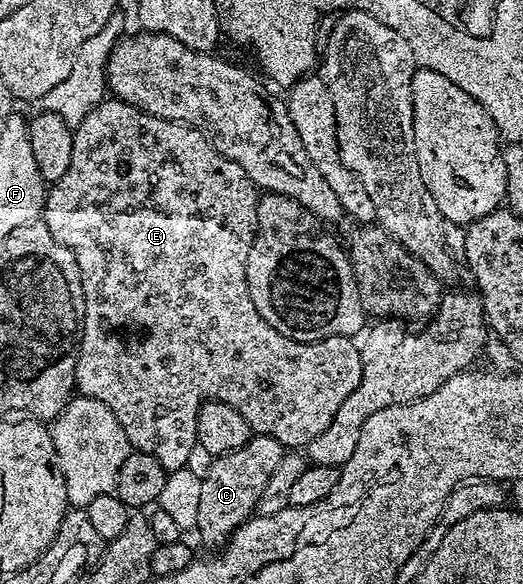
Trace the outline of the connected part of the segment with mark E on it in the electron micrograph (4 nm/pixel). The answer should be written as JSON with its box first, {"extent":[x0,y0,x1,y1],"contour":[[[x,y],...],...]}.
{"extent":[40,98,360,473],"contour":[[[117,98],[99,101],[87,116],[77,123],[73,134],[72,162],[68,162],[68,170],[59,180],[49,185],[40,219],[48,226],[48,230],[52,230],[52,238],[56,238],[60,246],[68,246],[80,270],[82,330],[78,342],[78,361],[74,367],[77,391],[83,396],[104,402],[104,406],[108,406],[108,410],[116,414],[116,422],[124,426],[124,434],[131,449],[152,454],[152,458],[156,458],[156,462],[160,462],[160,466],[164,466],[167,473],[186,467],[188,454],[198,442],[198,411],[208,400],[219,400],[232,406],[232,410],[239,412],[248,422],[251,433],[276,438],[276,442],[280,442],[286,450],[305,449],[306,445],[312,442],[312,438],[328,430],[332,418],[336,418],[336,410],[340,410],[340,406],[344,406],[344,401],[348,399],[348,394],[352,394],[352,390],[360,386],[360,347],[348,336],[324,338],[311,344],[296,342],[280,334],[272,326],[268,326],[264,318],[260,318],[248,294],[246,281],[246,259],[254,241],[260,192],[248,178],[246,171],[236,166],[236,162],[224,158],[224,154],[216,151],[195,128],[156,118]]]}

